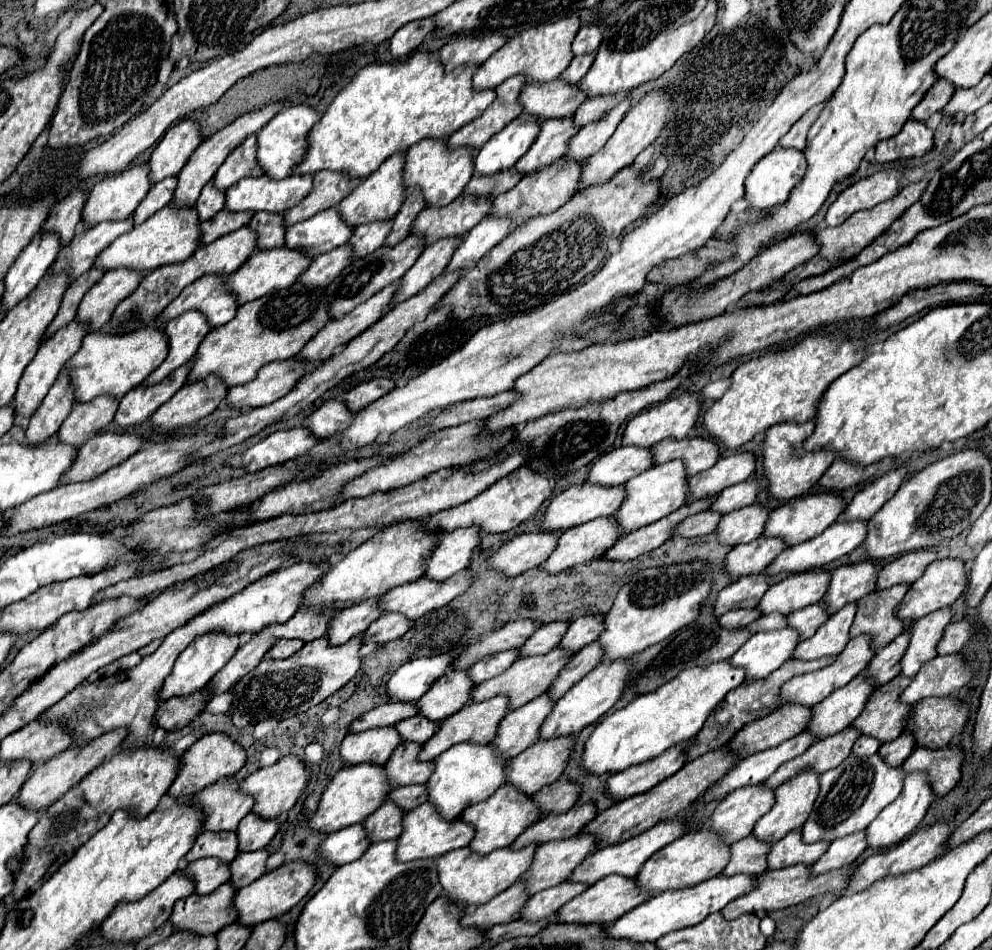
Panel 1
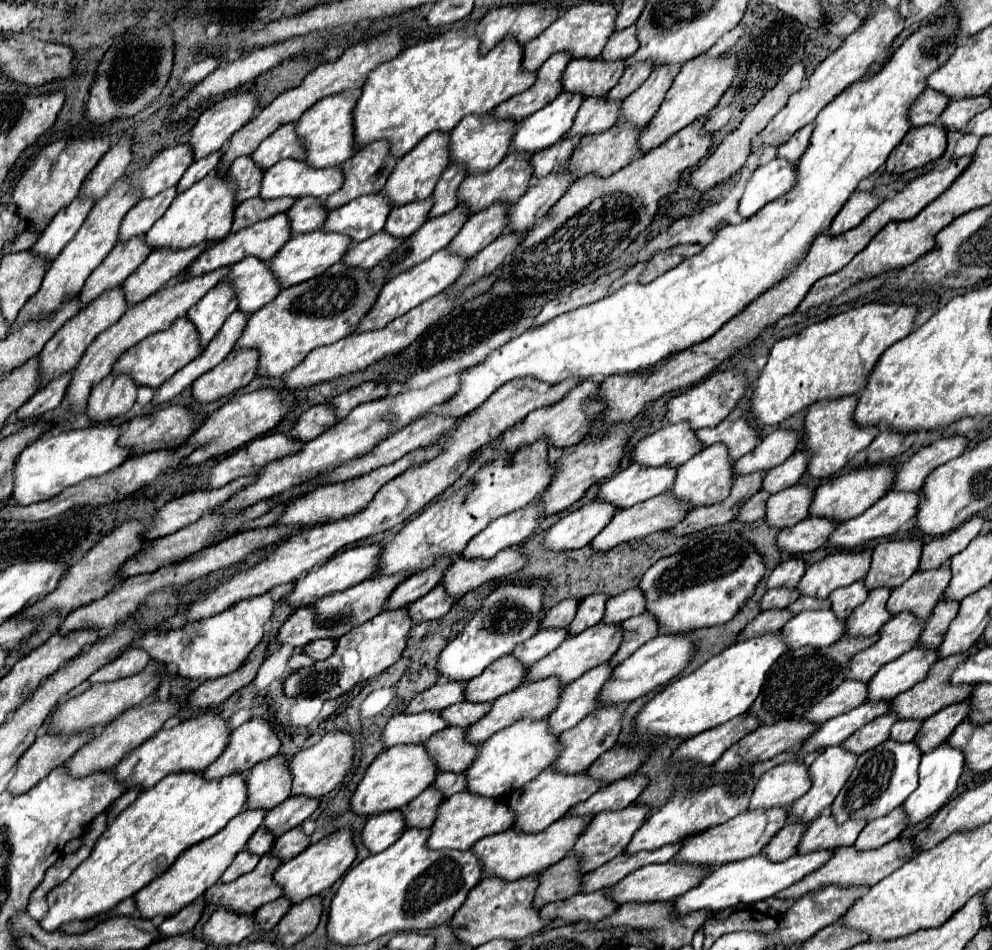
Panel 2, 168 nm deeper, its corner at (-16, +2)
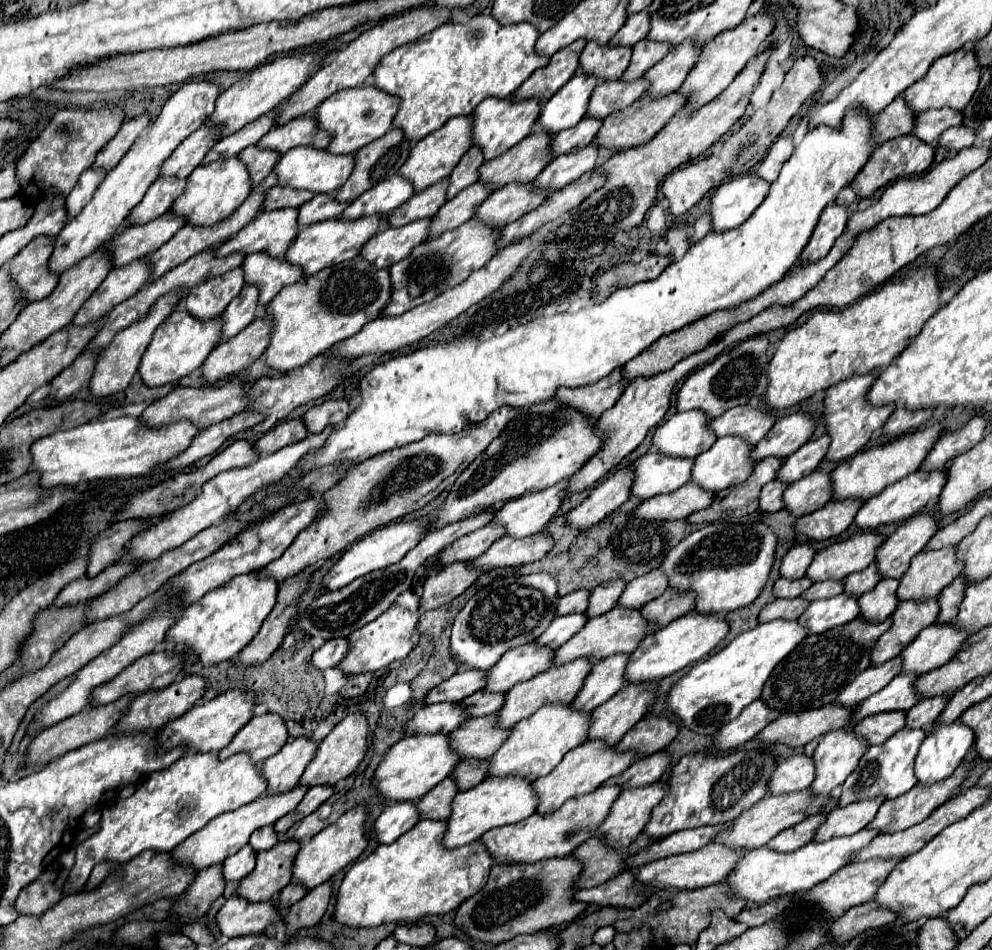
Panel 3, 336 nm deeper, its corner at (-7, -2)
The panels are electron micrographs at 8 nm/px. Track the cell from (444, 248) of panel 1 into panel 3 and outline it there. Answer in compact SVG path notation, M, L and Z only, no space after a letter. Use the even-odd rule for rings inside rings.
M531 181L531 183L509 183L507 187L495 189L495 191L487 197L487 201L477 209L477 215L475 215L475 217L479 217L479 219L481 219L483 223L487 223L487 225L505 227L507 223L511 223L511 221L523 217L525 213L537 209L545 199L547 199L547 191L539 191L533 181Z

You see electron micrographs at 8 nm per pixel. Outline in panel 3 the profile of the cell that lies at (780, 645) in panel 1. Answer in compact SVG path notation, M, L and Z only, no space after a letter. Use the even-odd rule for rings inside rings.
M841 593L829 599L817 599L809 605L809 609L799 617L803 625L809 627L809 635L829 631L831 627L845 625L859 615L857 597Z

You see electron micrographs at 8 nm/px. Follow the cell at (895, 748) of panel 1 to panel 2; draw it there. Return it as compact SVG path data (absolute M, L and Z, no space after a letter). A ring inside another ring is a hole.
M958 703L958 705L952 705L952 707L946 707L938 713L934 713L932 717L928 717L920 731L916 733L916 743L918 743L918 749L922 753L928 753L932 751L934 747L938 747L952 731L954 727L964 721L964 717L968 715L968 709L964 707L964 703Z

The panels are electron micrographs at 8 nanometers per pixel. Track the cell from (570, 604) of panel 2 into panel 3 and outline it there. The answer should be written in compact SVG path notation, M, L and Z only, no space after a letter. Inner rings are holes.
M579 589L579 591L573 591L573 593L565 595L565 597L559 597L559 601L557 601L557 615L569 615L569 613L583 613L583 611L587 611L589 595L591 595L591 591Z

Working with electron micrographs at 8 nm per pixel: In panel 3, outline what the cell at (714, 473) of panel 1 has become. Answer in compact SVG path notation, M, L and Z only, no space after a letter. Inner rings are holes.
M791 413L771 427L771 431L755 445L751 455L755 461L765 457L789 457L811 439L815 427L817 423L809 413Z

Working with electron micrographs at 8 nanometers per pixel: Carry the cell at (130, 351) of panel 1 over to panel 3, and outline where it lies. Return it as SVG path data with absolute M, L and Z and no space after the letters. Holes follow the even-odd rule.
M173 311L155 329L153 343L147 347L141 359L139 373L141 373L143 383L149 387L177 383L181 377L187 377L195 369L199 369L219 341L221 341L221 321L219 319L201 321L201 319L195 319L189 311Z

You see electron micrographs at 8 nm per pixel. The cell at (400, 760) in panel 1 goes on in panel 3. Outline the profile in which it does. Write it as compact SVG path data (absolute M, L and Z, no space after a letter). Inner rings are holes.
M497 715L467 719L467 723L451 733L451 749L463 757L489 759L511 733L511 729L499 727L497 721Z

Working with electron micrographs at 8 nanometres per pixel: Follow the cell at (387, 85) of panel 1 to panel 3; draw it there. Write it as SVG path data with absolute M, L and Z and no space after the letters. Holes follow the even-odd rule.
M485 11L475 15L467 23L443 23L431 33L415 39L413 43L397 47L373 71L375 85L401 99L401 107L393 119L393 127L403 129L405 139L419 141L425 135L443 127L445 121L449 121L451 117L469 115L487 97L513 95L535 69L545 67L549 63L549 57L535 53L537 37L539 31L531 23L499 25L497 19L491 17L489 11Z

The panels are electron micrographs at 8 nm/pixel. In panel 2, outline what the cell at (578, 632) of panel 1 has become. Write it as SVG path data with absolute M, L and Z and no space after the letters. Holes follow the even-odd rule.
M632 589L632 591L626 591L624 595L618 595L606 601L602 623L620 625L622 621L636 617L640 613L644 613L644 595L640 595L638 589Z

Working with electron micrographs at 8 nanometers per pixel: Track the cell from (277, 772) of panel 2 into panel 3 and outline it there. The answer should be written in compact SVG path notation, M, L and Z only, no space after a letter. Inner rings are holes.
M297 737L287 741L283 749L277 755L269 757L261 767L263 777L269 781L265 795L283 793L289 787L297 785L303 771L307 769L307 763L311 763L315 751L317 743L309 737Z

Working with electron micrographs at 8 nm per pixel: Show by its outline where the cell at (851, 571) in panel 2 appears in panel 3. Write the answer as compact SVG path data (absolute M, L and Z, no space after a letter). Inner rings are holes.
M859 531L839 543L819 551L807 569L807 577L813 581L845 579L849 573L863 571L875 561L879 545L887 537L875 531Z

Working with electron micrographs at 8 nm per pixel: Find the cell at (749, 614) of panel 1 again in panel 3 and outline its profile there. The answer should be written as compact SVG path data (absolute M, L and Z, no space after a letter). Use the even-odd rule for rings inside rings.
M781 577L781 579L777 579L773 593L779 599L783 599L783 597L793 599L793 597L799 597L803 591L807 591L811 585L813 585L813 581L809 577L801 577L801 579L793 579L793 581Z

